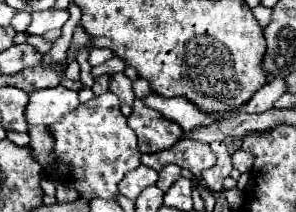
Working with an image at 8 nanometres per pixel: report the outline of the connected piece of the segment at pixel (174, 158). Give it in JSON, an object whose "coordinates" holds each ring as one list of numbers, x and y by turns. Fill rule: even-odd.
{"coordinates":[[194,140,176,142,174,146,170,146,170,150,164,150,164,152,142,154,144,166,150,166,154,170,162,170,168,164,176,164,180,168,190,170,197,179,202,180,204,186,206,186,206,182,202,178,202,171,210,168,214,162,216,160,214,160,214,154,210,152,210,146,202,144,202,142,194,142]]}

